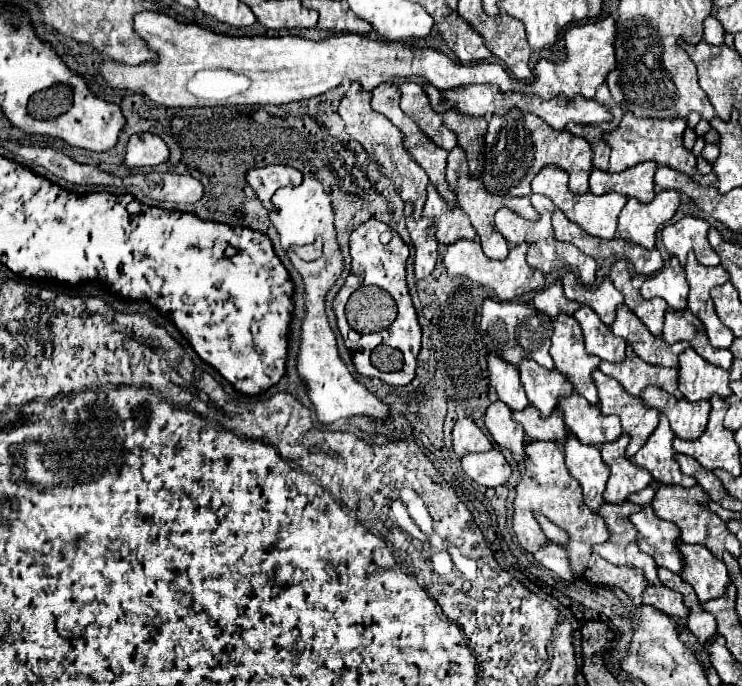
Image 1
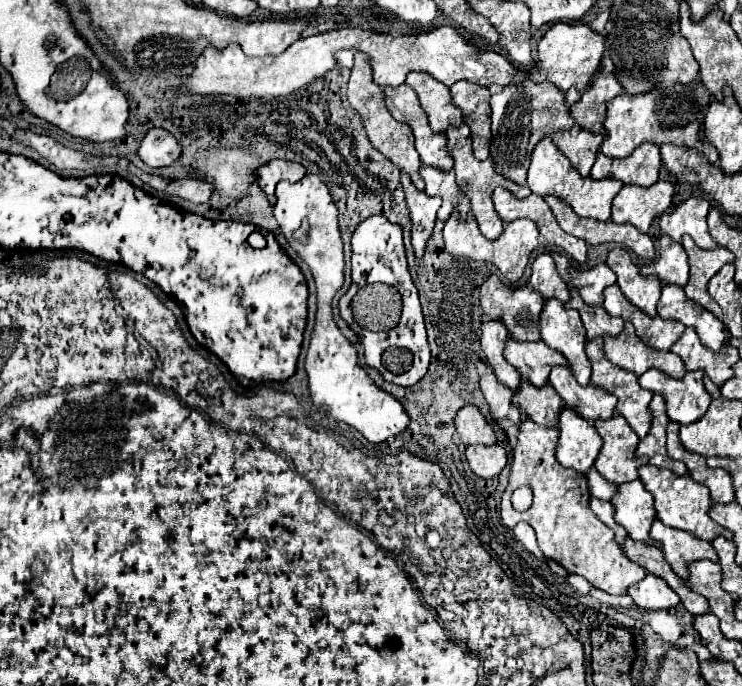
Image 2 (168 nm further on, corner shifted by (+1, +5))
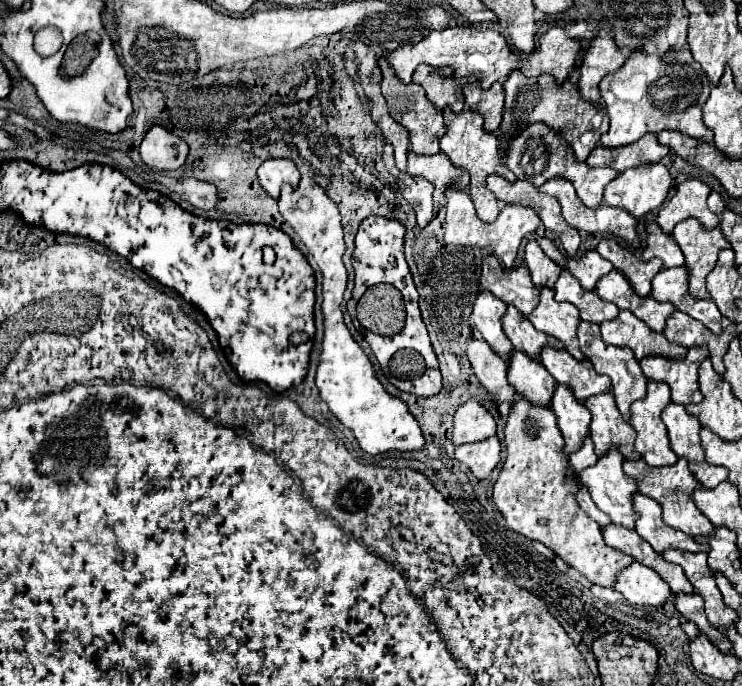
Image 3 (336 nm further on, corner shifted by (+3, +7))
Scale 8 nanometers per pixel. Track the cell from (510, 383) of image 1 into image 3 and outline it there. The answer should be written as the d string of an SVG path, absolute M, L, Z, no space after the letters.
M481 292L473 306L473 324L477 332L483 336L483 340L497 352L503 360L509 362L509 356L513 352L513 344L509 338L505 338L505 332L501 330L501 316L505 314L507 304L493 296L491 292Z

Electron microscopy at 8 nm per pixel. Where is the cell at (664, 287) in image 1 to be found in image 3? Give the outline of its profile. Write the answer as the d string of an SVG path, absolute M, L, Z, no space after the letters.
M647 222L647 248L643 252L643 260L661 258L663 268L683 266L683 252L671 236L665 236L655 222Z

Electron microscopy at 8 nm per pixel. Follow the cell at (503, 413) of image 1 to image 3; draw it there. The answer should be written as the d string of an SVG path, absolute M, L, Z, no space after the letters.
M477 338L469 340L467 356L477 380L485 386L491 400L513 404L515 388L507 382L505 360L499 354L495 354L485 340L477 340Z

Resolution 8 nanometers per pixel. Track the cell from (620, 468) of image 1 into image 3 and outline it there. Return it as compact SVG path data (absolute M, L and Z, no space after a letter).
M611 392L597 394L585 400L585 406L591 410L591 440L595 442L595 454L601 458L613 446L623 454L625 460L639 458L634 450L633 443L636 432L631 424L627 424L615 404Z

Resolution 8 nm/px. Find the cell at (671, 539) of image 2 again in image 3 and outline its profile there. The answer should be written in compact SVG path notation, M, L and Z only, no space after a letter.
M635 494L633 508L639 514L635 532L643 540L647 540L655 552L663 554L669 548L683 550L683 552L707 552L709 550L707 542L697 542L695 538L689 538L687 534L663 524L661 506L657 506L651 498L647 498L643 494Z

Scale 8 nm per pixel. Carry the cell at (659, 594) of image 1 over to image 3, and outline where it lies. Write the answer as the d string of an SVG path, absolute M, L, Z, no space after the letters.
M633 562L617 576L615 590L619 590L631 604L641 606L661 606L671 598L671 590L665 580L639 562Z

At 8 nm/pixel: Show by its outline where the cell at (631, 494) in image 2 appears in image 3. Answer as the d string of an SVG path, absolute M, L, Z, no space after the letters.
M615 448L609 450L603 458L599 458L595 466L585 468L579 474L579 480L581 480L581 484L585 484L589 488L589 494L593 498L593 502L597 504L597 508L603 510L611 518L613 524L635 530L637 512L633 512L633 496L637 492L637 482L631 476L625 476L625 472L623 472L623 456Z

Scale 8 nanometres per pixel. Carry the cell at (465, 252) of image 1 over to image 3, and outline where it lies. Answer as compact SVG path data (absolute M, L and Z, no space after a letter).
M447 190L447 228L445 228L445 242L447 244L457 244L457 246L481 246L481 248L491 248L493 254L503 262L505 268L513 268L517 260L517 250L521 240L535 232L537 226L541 224L539 216L533 212L533 208L527 206L503 206L497 220L493 224L485 224L477 218L471 196L467 192L455 192Z

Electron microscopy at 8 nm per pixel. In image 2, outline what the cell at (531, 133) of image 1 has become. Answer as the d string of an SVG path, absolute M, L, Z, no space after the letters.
M525 80L523 84L509 84L499 94L491 96L491 110L493 110L491 160L495 162L495 170L499 170L499 174L523 186L527 180L527 166L535 142L539 142L539 138L549 136L553 138L557 148L571 160L573 168L577 168L579 174L589 176L603 141L603 135L589 132L579 124L575 124L569 108L565 106L565 92L559 92L555 84L551 82L535 84L531 80Z

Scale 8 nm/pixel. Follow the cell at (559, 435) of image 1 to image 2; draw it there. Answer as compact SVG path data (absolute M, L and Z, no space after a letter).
M523 380L517 388L513 402L525 412L525 416L531 416L541 426L557 426L563 408L561 398L555 394L551 384L537 388L527 380Z

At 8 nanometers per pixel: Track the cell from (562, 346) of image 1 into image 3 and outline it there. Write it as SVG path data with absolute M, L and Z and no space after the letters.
M541 288L539 306L529 314L529 320L537 330L561 340L575 360L585 360L585 354L577 346L579 312L573 304L557 302L553 296L551 288Z

